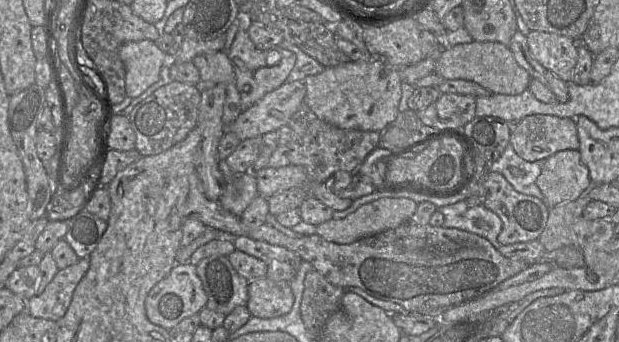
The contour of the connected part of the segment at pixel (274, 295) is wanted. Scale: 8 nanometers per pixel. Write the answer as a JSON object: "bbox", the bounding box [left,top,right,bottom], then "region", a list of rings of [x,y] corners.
{"bbox":[247,276,294,319],"region":[[[267,276],[249,282],[247,308],[251,316],[271,319],[288,314],[294,302],[294,294],[289,282],[273,281]]]}

